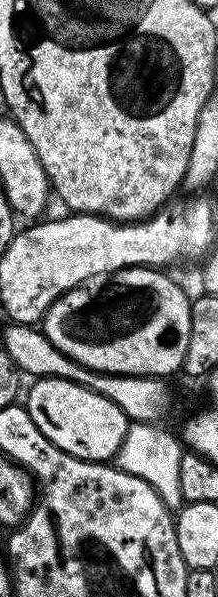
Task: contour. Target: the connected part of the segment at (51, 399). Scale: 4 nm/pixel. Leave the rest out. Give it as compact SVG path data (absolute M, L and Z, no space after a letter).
M37 379L34 384L29 396L23 400L23 406L28 411L31 421L39 425L39 433L43 433L47 441L63 449L63 453L89 462L108 462L116 456L117 450L123 445L123 437L131 421L125 416L123 409L115 405L115 401L107 401L107 397L66 379Z

